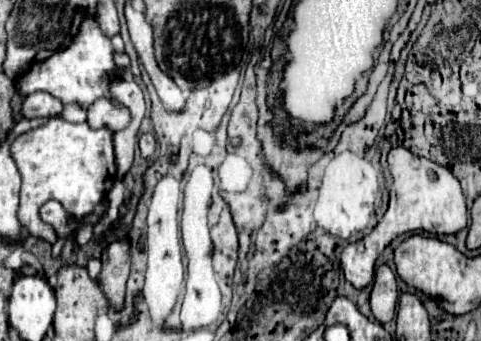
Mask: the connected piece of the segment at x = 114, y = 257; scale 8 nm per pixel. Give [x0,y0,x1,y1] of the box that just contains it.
[99,239,129,309]

